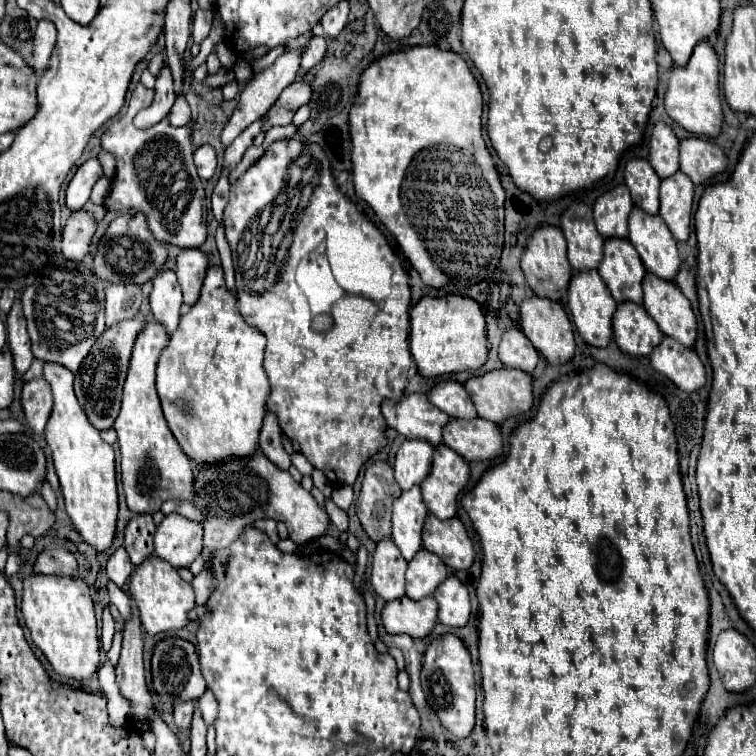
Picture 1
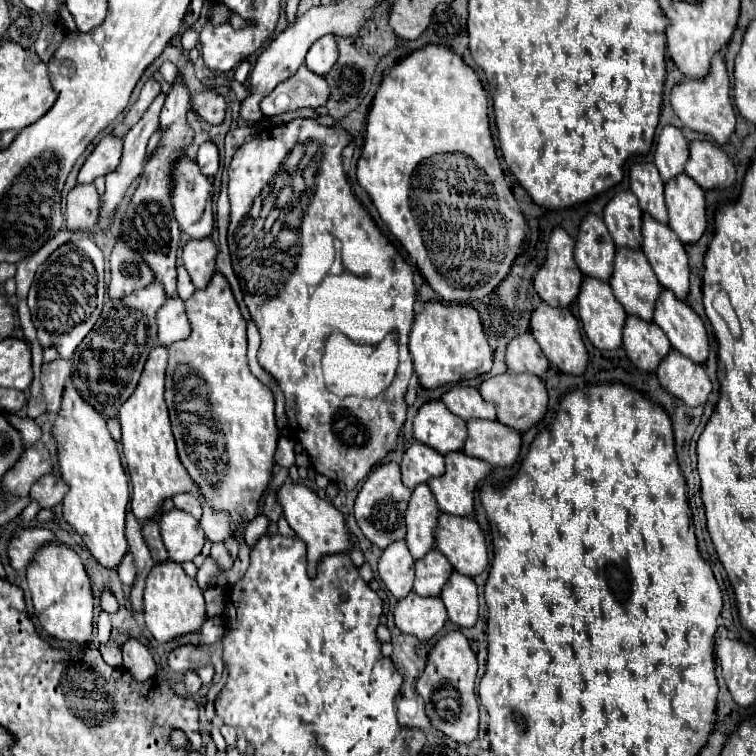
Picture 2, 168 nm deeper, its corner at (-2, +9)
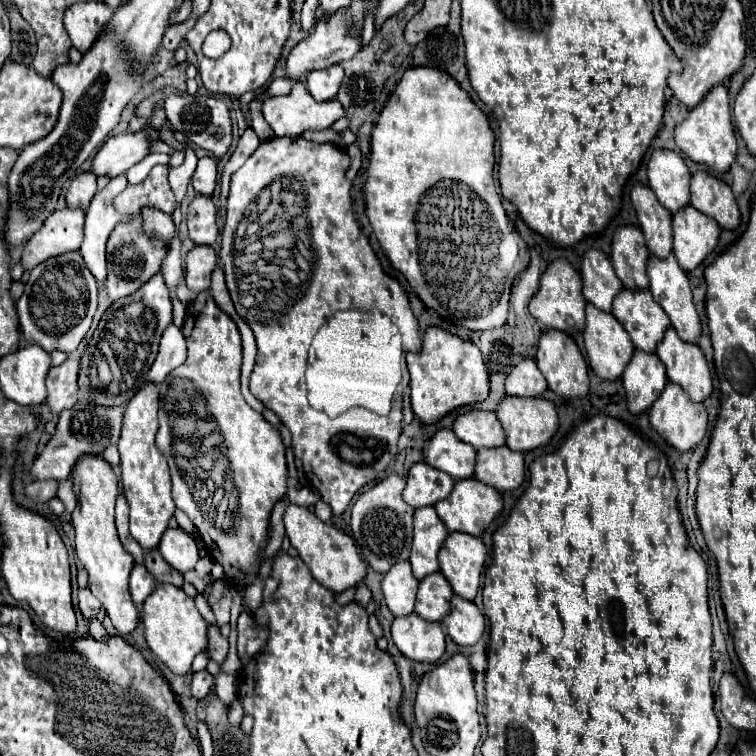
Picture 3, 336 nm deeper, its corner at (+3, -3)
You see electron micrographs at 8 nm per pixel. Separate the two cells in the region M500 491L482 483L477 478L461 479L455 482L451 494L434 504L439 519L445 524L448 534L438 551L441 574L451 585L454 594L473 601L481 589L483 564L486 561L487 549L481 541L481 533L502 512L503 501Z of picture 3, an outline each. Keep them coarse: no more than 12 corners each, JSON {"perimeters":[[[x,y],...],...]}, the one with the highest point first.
{"perimeters":[[[455,482],[434,504],[448,532],[480,537],[502,512],[500,491]],[[448,532],[438,561],[454,594],[473,601],[487,549],[481,537]]]}

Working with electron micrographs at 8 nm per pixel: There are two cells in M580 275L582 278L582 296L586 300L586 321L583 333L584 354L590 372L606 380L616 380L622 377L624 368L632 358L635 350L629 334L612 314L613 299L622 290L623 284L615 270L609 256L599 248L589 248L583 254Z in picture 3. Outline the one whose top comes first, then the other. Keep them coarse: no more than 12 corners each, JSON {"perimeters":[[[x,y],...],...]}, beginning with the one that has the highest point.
{"perimeters":[[[599,248],[583,254],[582,296],[605,312],[623,284]],[[586,303],[582,333],[590,372],[622,377],[635,350],[612,312]]]}

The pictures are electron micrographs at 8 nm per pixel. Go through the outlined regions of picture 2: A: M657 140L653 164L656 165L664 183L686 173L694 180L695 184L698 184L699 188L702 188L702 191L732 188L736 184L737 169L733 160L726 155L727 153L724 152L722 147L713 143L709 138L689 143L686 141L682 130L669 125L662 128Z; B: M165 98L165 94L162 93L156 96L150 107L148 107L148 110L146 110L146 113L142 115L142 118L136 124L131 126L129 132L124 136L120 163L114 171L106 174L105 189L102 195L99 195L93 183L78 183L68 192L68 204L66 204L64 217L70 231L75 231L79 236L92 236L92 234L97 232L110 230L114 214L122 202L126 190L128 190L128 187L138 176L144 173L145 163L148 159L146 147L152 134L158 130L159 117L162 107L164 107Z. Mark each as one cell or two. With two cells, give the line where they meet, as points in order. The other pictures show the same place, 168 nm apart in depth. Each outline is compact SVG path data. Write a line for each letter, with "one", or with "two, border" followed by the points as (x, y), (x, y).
A: two, border (689, 143), (688, 158), (684, 165), (684, 172)
B: two, border (101, 195), (98, 201), (97, 217), (91, 229), (92, 233)

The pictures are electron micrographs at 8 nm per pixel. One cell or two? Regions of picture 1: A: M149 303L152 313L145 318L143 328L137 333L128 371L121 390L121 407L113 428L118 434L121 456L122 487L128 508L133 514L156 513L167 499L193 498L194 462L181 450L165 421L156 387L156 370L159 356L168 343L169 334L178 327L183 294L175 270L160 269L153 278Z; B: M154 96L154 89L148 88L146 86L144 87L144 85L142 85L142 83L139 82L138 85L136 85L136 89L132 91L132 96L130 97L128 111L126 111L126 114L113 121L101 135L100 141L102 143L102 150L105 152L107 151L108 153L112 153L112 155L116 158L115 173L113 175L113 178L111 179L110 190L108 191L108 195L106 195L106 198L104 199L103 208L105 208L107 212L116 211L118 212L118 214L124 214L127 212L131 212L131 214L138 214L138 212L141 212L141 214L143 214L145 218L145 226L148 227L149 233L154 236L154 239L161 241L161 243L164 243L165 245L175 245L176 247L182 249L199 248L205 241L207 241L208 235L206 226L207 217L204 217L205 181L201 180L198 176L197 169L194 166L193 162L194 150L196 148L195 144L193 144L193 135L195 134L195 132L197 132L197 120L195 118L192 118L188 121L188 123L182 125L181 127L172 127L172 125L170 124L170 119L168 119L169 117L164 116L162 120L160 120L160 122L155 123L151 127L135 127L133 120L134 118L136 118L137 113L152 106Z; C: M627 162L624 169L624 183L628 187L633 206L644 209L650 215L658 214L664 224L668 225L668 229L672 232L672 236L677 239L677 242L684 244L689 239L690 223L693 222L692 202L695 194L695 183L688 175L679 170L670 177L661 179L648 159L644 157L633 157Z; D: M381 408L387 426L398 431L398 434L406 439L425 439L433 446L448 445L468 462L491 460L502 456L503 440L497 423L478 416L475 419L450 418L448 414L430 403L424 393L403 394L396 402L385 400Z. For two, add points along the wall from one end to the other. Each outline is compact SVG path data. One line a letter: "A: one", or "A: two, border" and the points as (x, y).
A: two, border (150, 315), (163, 324), (168, 334)
B: one
C: two, border (661, 179), (658, 187), (658, 213)
D: two, border (450, 418), (441, 427), (443, 443)

